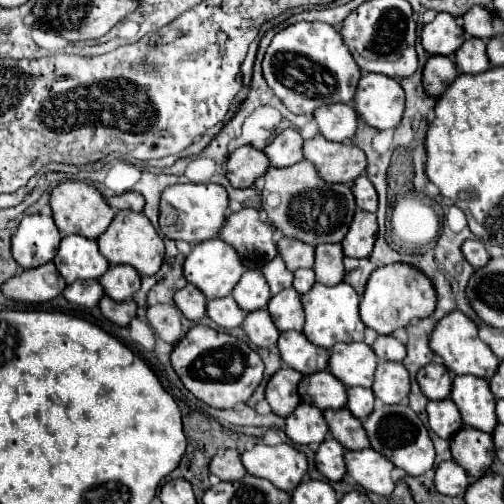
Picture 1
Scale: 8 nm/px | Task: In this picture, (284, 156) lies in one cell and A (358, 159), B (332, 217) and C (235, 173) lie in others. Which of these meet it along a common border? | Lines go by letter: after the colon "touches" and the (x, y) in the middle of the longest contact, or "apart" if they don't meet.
A: touches (302, 149)
B: touches (286, 166)
C: touches (267, 157)

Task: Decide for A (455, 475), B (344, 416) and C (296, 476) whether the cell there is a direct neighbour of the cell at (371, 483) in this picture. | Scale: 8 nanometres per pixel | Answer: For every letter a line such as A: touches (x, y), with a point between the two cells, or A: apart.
A: apart
B: touches (358, 450)
C: apart

